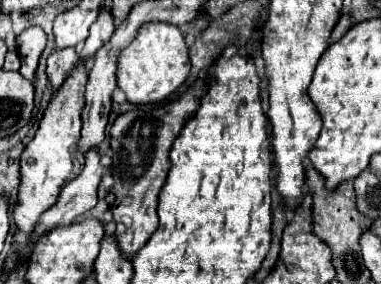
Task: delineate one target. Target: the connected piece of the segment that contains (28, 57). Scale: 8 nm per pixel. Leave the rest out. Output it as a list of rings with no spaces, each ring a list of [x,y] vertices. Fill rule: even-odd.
[[[28,27],[16,37],[18,55],[20,55],[20,75],[26,79],[34,79],[34,71],[38,67],[38,59],[46,47],[46,33],[40,27]]]

